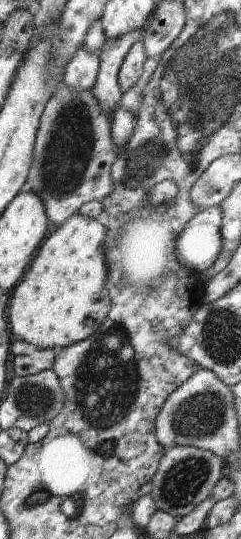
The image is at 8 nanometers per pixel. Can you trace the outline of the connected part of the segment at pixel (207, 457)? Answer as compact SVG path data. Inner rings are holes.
M193 446L168 448L160 459L158 471L154 473L152 491L149 495L154 499L157 510L174 518L185 517L194 511L198 503L209 498L212 487L224 476L224 467L224 461L212 451Z

